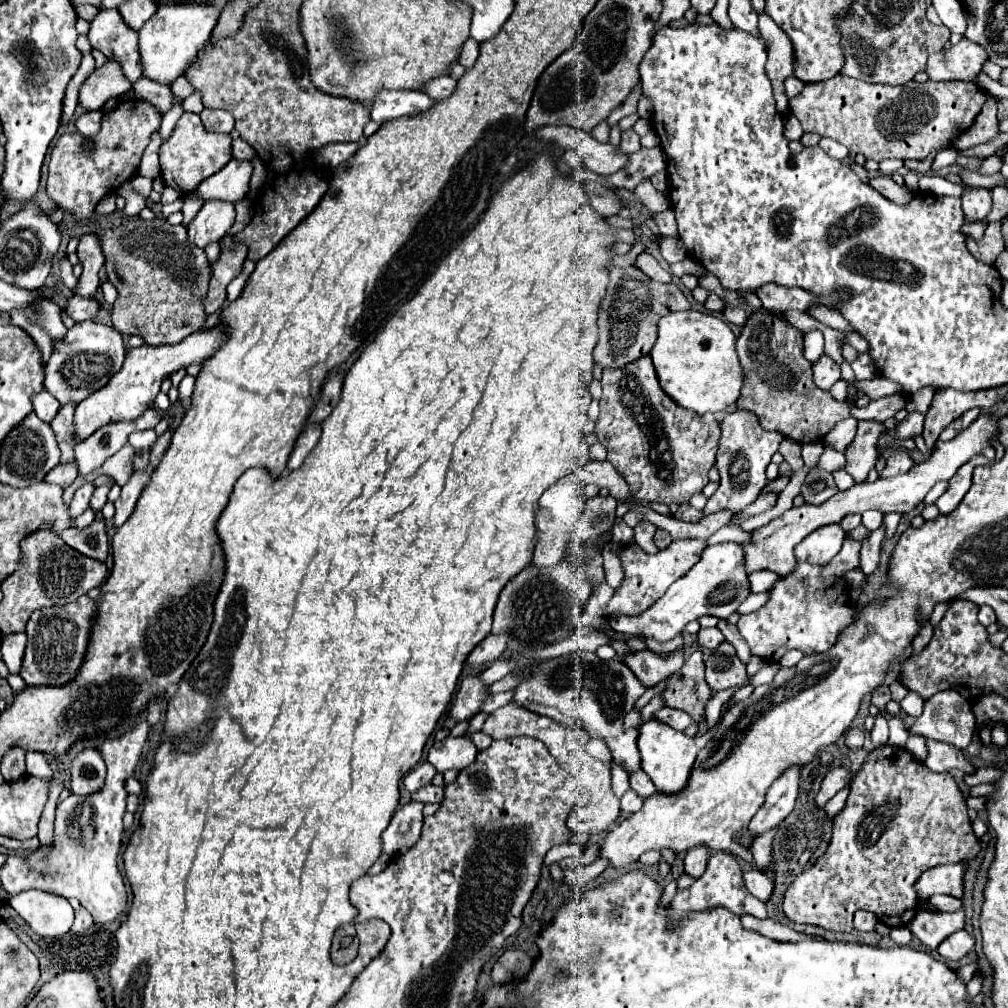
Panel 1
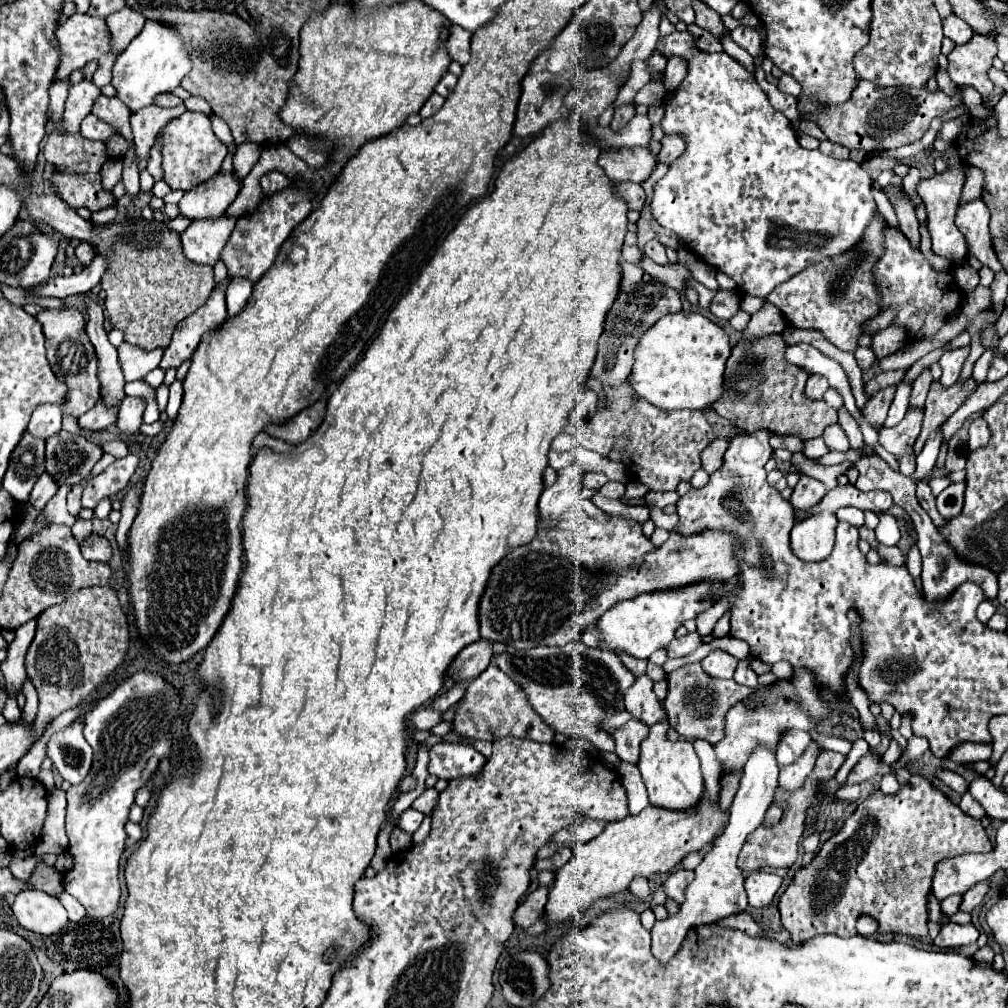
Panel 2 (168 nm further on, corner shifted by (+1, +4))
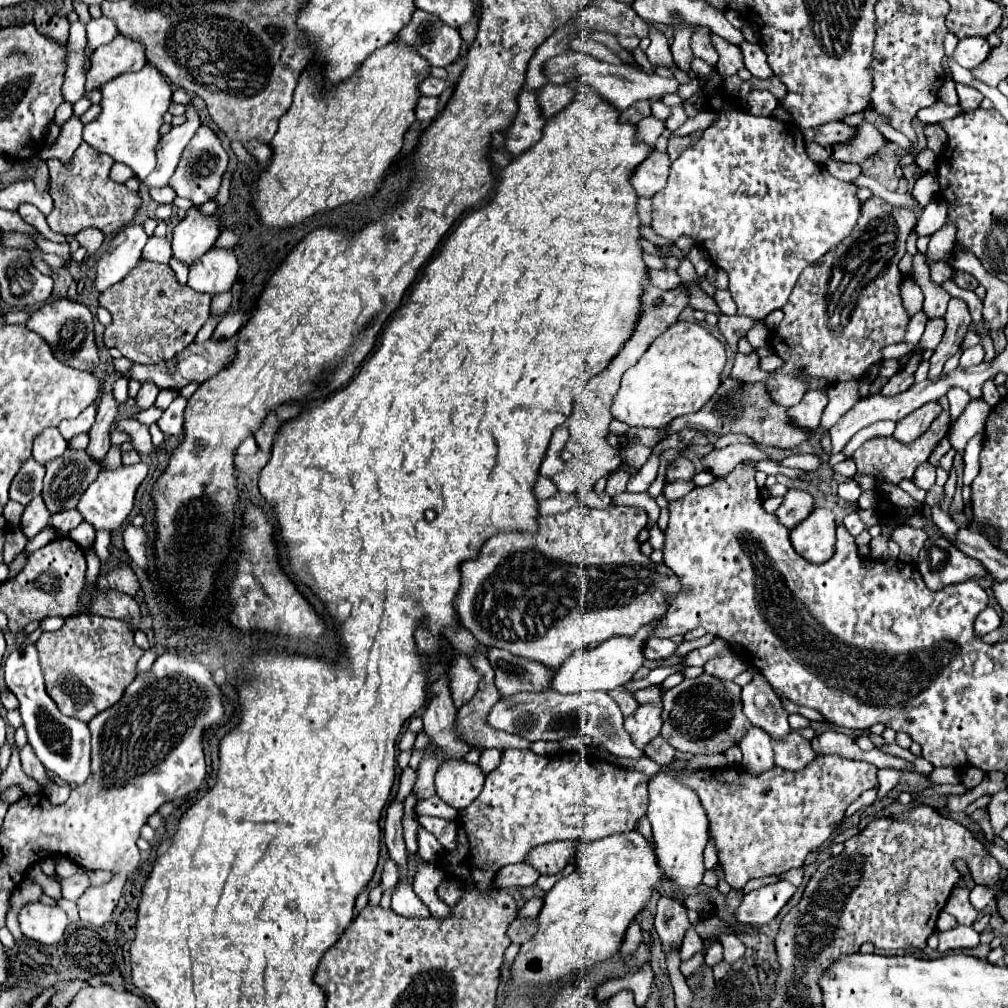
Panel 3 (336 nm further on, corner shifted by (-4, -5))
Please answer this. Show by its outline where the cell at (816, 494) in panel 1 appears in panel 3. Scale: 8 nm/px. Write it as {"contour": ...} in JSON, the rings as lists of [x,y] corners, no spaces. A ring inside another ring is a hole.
{"contour":[[[789,490],[783,496],[783,504],[779,506],[775,514],[781,518],[781,522],[785,522],[785,526],[795,528],[813,512],[813,508],[815,508],[815,500],[809,492]]]}

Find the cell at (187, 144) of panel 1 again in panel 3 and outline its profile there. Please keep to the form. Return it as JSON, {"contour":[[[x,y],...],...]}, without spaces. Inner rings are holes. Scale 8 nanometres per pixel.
{"contour":[[[201,124],[201,128],[191,138],[189,146],[185,146],[181,162],[179,162],[173,178],[169,180],[169,186],[177,192],[177,196],[189,198],[195,206],[201,206],[209,198],[215,198],[215,194],[219,192],[221,176],[223,176],[223,172],[227,168],[227,162],[229,162],[229,156],[223,150],[223,146],[221,146],[219,138],[215,136],[215,132],[207,124]]]}

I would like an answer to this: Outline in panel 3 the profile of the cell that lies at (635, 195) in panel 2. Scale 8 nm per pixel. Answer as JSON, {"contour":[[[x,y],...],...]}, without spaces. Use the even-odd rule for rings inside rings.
{"contour":[[[639,198],[637,214],[641,218],[641,224],[645,224],[645,226],[651,224],[651,200],[649,198]]]}

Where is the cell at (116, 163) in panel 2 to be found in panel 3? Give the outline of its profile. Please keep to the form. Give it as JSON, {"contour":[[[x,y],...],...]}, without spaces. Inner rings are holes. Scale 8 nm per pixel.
{"contour":[[[115,162],[115,166],[111,168],[111,180],[119,182],[119,184],[127,182],[131,176],[133,176],[133,170],[129,166],[125,166],[125,164],[117,164]]]}

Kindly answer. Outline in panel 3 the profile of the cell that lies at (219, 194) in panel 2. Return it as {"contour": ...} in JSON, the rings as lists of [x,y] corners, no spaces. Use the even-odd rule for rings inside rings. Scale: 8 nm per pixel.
{"contour":[[[189,208],[185,218],[173,228],[173,256],[191,264],[205,254],[217,236],[221,234],[221,222],[217,216],[207,216],[199,208]]]}

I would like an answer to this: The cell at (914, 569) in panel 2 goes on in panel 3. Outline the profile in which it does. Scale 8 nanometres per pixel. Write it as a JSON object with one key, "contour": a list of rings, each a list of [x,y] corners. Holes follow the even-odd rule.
{"contour":[[[901,526],[893,532],[891,536],[899,546],[901,546],[901,556],[899,560],[905,560],[905,562],[913,562],[917,564],[917,558],[919,558],[919,550],[923,548],[925,540],[929,538],[925,530],[917,530],[917,528],[911,528],[911,526]]]}

